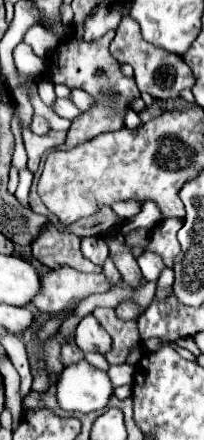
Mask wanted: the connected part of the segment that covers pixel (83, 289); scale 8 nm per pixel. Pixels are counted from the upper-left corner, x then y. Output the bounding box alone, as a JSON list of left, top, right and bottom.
[32,267,110,315]

